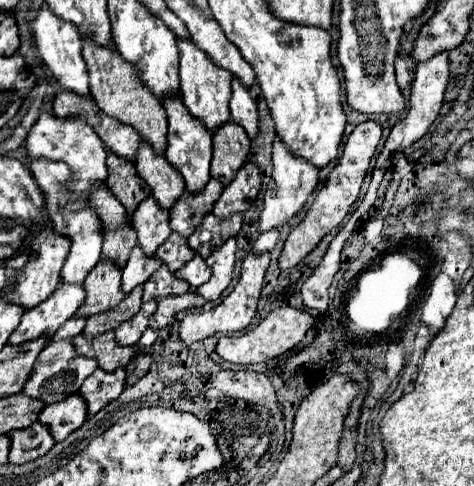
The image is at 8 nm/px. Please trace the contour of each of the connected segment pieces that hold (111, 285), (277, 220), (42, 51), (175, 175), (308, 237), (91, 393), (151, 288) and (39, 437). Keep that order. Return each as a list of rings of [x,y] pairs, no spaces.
[[[99,262],[85,278],[85,302],[77,310],[77,318],[89,318],[115,308],[125,294],[121,292],[121,270],[113,262]]]
[[[275,138],[275,142],[273,142],[273,188],[265,194],[265,200],[263,200],[265,208],[261,210],[261,216],[259,216],[259,232],[281,228],[293,216],[297,216],[301,212],[301,208],[305,206],[309,194],[315,190],[317,182],[319,182],[317,168],[301,162],[299,156],[295,158],[293,154],[289,154],[287,148],[281,144],[281,140]]]
[[[41,8],[41,10],[37,10],[37,16],[33,20],[33,32],[35,32],[37,52],[43,58],[43,62],[47,64],[47,68],[51,70],[53,78],[67,92],[89,98],[91,96],[89,72],[87,72],[87,64],[81,54],[81,36],[77,36],[77,28],[69,28],[69,24],[65,24],[65,20],[57,20],[57,16],[53,16],[53,12],[49,12],[49,8]]]
[[[141,142],[135,166],[137,174],[151,186],[151,196],[161,208],[169,210],[185,192],[185,182],[179,172],[163,156],[157,156],[147,142]]]
[[[373,120],[363,122],[363,124],[359,124],[353,130],[353,134],[349,136],[349,140],[345,144],[345,150],[343,150],[343,156],[341,156],[339,164],[331,170],[329,180],[317,192],[317,198],[315,198],[311,210],[307,212],[305,220],[297,228],[291,230],[285,246],[283,246],[281,258],[279,258],[279,268],[281,270],[297,266],[309,252],[315,250],[315,246],[321,242],[321,238],[325,234],[329,234],[333,228],[337,228],[343,222],[343,218],[349,214],[351,206],[359,198],[359,190],[361,190],[363,178],[365,178],[365,174],[369,170],[369,162],[371,162],[377,146],[379,146],[379,140],[381,140],[381,126],[377,122],[373,122]]]
[[[97,368],[81,386],[79,394],[87,404],[87,416],[95,416],[101,408],[105,408],[109,402],[117,400],[119,394],[125,388],[125,370],[113,372],[105,376],[101,368]]]
[[[161,268],[157,270],[143,286],[143,302],[147,300],[161,300],[161,298],[167,298],[167,296],[181,296],[189,292],[189,284],[177,280],[169,268]]]
[[[35,422],[25,430],[11,432],[9,438],[11,438],[9,464],[25,464],[25,462],[37,460],[45,456],[55,444],[49,428],[45,428],[45,424],[41,422]]]

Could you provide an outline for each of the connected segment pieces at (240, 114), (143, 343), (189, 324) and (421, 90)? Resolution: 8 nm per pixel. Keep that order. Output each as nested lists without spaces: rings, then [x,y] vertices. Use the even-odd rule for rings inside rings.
[[[233,78],[233,96],[231,96],[231,120],[235,124],[239,124],[241,128],[245,128],[249,138],[257,136],[259,130],[259,122],[257,122],[257,106],[249,96],[249,90],[237,80]]]
[[[148,328],[134,346],[135,353],[140,352],[142,348],[151,346],[158,337],[158,330]]]
[[[249,252],[249,256],[243,260],[243,270],[241,270],[241,278],[239,278],[239,284],[233,288],[233,292],[221,302],[217,304],[213,310],[207,310],[207,312],[201,312],[201,310],[193,310],[189,314],[185,314],[185,318],[181,320],[179,324],[179,338],[185,342],[187,348],[191,348],[193,344],[217,334],[217,332],[241,332],[245,330],[255,312],[257,312],[257,302],[259,302],[259,294],[261,294],[261,288],[263,288],[263,276],[265,276],[265,270],[269,266],[269,254],[255,254],[255,252]]]
[[[445,52],[433,56],[433,60],[429,60],[429,64],[417,64],[415,80],[411,84],[411,94],[409,94],[407,118],[393,126],[383,152],[403,152],[405,148],[409,148],[411,144],[415,144],[417,140],[421,140],[427,134],[427,130],[431,128],[431,124],[439,116],[447,80],[449,80],[449,68],[447,68],[447,54]]]

